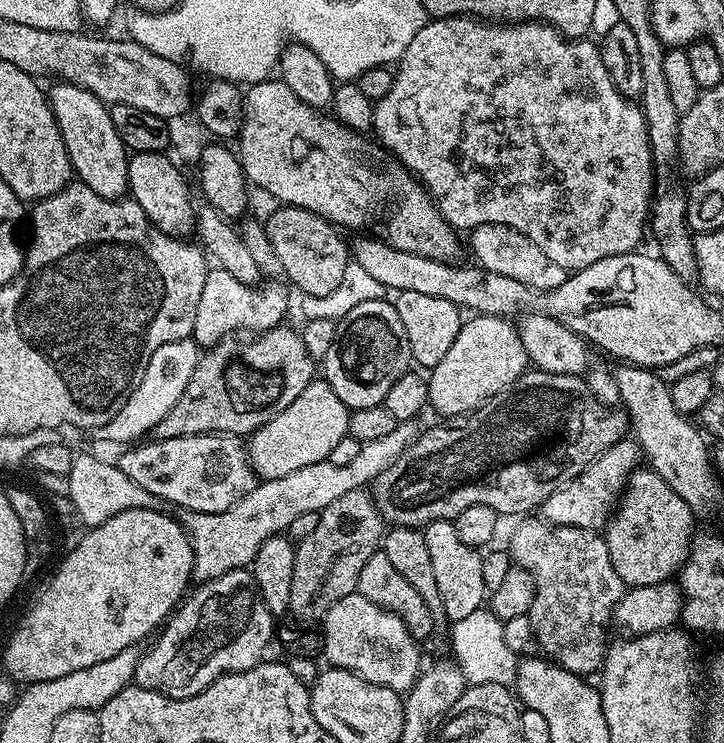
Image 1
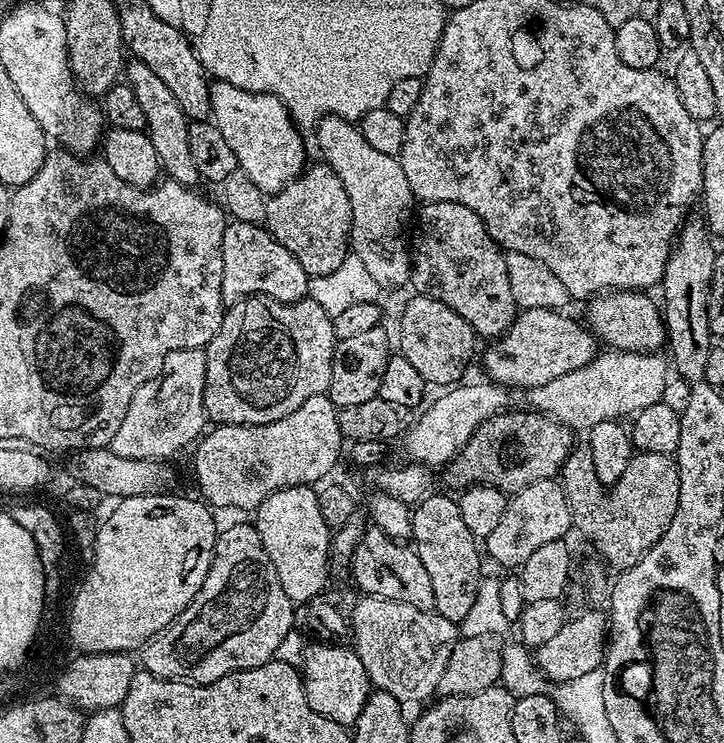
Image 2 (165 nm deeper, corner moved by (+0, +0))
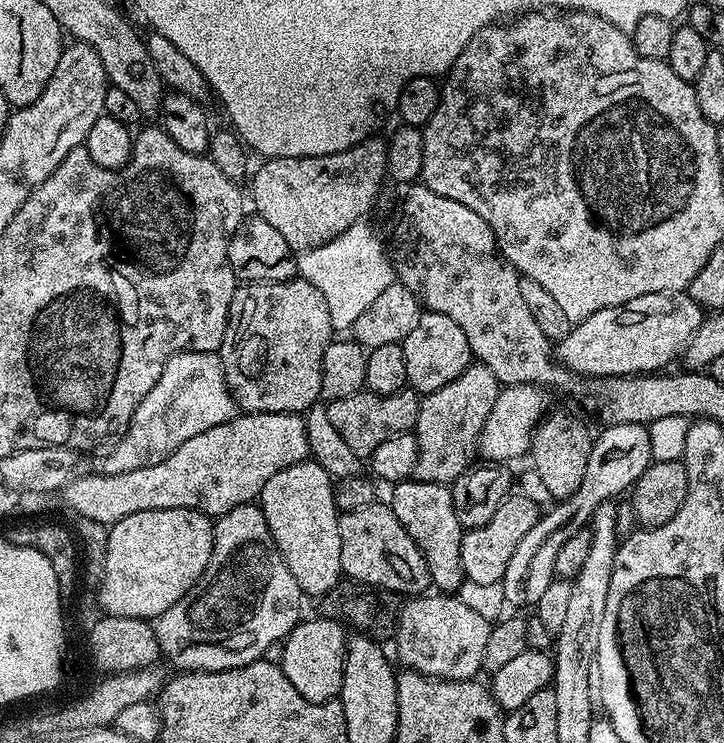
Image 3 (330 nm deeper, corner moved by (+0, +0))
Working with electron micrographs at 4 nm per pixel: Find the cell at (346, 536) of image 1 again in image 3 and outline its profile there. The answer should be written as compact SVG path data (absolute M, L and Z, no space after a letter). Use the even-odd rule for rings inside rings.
M473 362L465 372L458 374L458 378L454 378L454 382L446 382L442 390L434 390L421 399L414 429L418 442L415 479L449 486L455 484L456 479L470 467L477 455L480 435L486 426L490 410L494 410L494 402L501 387L498 378L494 378L494 370L490 370L485 364Z

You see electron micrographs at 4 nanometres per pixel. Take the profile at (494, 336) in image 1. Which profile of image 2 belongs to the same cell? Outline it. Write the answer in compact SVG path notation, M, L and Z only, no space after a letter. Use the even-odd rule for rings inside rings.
M525 308L517 315L508 331L495 341L496 344L484 356L487 379L509 390L541 388L562 374L570 374L585 368L598 355L598 340L585 327L564 316L563 311L545 308ZM597 346L597 348L596 348Z

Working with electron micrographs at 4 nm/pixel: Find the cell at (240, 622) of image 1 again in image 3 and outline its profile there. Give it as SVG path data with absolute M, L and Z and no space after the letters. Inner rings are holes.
M259 503L234 506L234 510L215 521L210 562L204 567L204 573L196 585L182 598L178 598L170 610L156 617L156 643L176 670L221 672L241 668L261 659L271 644L283 641L284 637L292 633L302 619L300 600L302 593L298 582L294 582L294 574L290 574L290 566L286 566L270 534L270 526Z

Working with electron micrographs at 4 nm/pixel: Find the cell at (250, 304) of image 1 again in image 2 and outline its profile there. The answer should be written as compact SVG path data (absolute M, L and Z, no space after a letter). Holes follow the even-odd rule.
M232 220L222 238L222 298L225 305L237 304L248 296L269 296L293 304L308 296L309 276L298 258L272 237L267 227Z

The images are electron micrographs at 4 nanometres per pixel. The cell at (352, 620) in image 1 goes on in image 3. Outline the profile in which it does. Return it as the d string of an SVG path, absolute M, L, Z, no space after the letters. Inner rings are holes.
M421 594L403 601L394 645L405 669L438 680L471 680L484 668L486 642L492 624L488 616L470 610L456 594Z

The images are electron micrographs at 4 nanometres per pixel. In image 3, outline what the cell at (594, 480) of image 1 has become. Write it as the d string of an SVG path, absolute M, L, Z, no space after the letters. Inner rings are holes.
M510 494L494 510L494 518L477 528L469 528L462 538L462 570L464 579L479 582L485 586L499 584L506 574L506 566L510 566L510 557L518 550L518 542L526 538L527 532L540 521L541 505L530 498L519 494Z

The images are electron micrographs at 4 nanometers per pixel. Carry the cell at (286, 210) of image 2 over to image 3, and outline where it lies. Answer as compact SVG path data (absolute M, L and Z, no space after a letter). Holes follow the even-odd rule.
M373 134L367 136L360 144L354 145L353 148L347 148L341 152L331 152L330 154L322 154L321 156L299 156L298 158L282 158L281 156L273 156L263 161L264 165L260 169L253 171L250 176L252 180L252 196L250 192L250 200L256 203L254 208L255 215L262 217L266 222L270 222L270 226L274 226L274 230L278 230L278 234L282 234L282 238L286 238L286 242L297 253L307 252L309 248L317 248L323 244L328 244L338 234L342 234L342 230L346 230L354 224L361 223L365 219L364 216L372 208L372 199L380 192L380 183L386 180L388 171L388 145L383 139L379 140L379 135Z

